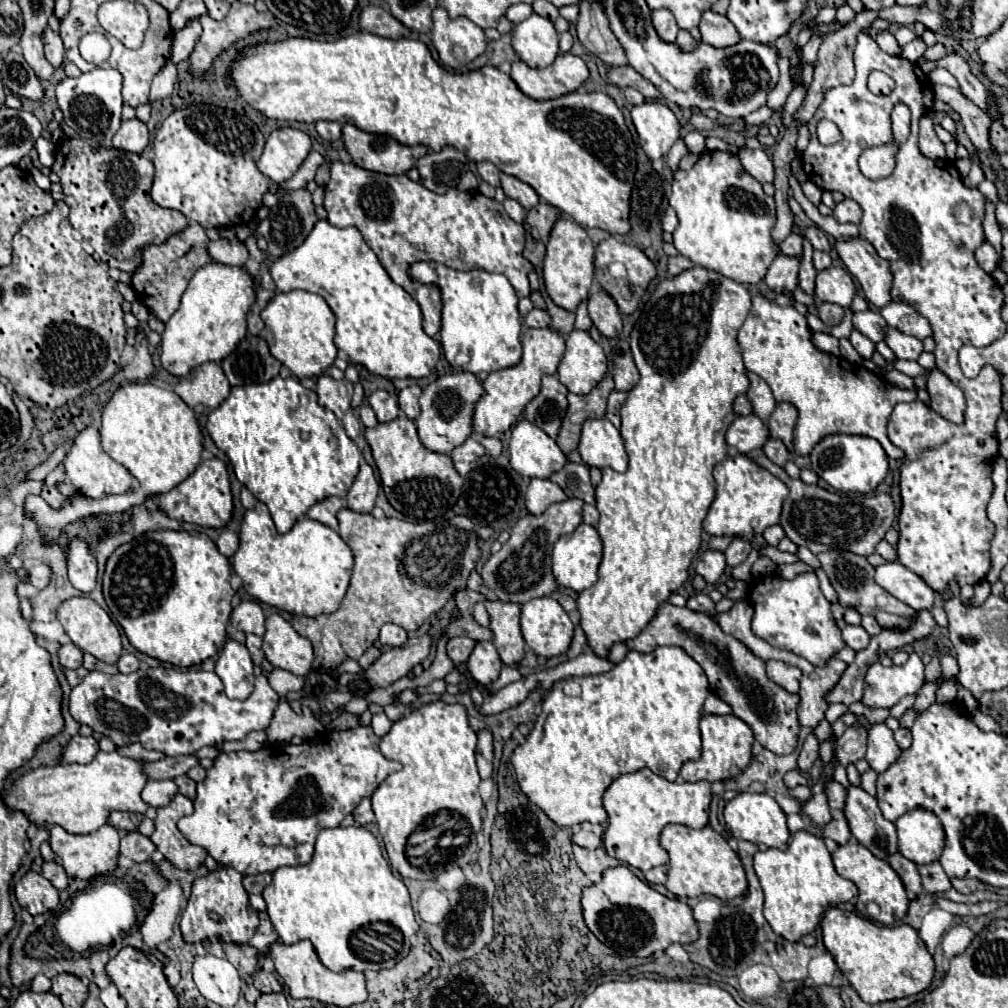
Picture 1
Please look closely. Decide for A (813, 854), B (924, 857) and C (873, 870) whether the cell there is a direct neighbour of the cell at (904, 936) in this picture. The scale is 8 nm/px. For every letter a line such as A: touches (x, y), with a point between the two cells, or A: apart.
A: touches (825, 912)
B: apart
C: touches (886, 924)

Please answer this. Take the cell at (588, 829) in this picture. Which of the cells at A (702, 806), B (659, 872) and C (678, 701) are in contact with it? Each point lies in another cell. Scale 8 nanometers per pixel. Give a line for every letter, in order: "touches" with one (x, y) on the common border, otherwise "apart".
A: touches (603, 834)
B: apart
C: touches (593, 823)

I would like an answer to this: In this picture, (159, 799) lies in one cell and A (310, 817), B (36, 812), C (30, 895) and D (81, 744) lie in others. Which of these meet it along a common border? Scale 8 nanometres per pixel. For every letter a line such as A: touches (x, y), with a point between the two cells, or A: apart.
A: apart
B: touches (143, 798)
C: apart
D: apart

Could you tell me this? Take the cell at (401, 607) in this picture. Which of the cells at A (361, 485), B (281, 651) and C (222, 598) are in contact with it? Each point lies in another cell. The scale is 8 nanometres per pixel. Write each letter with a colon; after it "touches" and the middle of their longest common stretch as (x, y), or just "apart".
A: touches (356, 511)
B: touches (309, 639)
C: apart

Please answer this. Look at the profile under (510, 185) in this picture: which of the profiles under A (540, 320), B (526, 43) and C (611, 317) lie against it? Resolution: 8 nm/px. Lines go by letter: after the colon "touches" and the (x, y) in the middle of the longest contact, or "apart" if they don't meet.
A: apart
B: apart
C: apart

